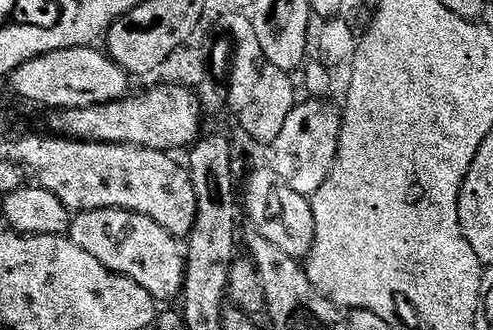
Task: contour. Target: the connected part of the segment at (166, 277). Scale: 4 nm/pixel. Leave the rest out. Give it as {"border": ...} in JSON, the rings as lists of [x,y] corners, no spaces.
{"border":[[[92,209],[79,211],[70,220],[68,238],[84,253],[92,253],[100,265],[117,275],[136,281],[155,301],[177,300],[186,284],[186,243],[168,233],[152,219],[124,209]]]}

